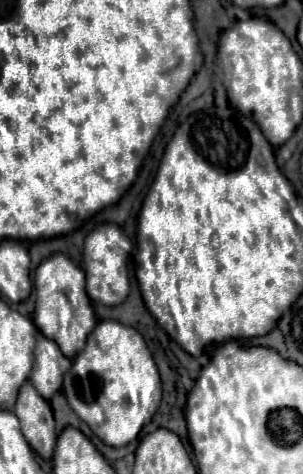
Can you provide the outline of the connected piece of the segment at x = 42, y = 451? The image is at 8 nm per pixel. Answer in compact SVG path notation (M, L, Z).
M26 382L16 400L14 414L20 420L22 434L32 446L32 450L44 458L52 458L52 450L56 446L56 432L54 432L54 416L50 404L34 390L30 382Z

